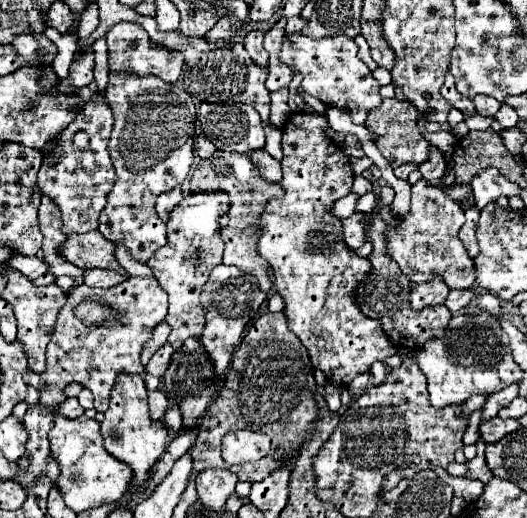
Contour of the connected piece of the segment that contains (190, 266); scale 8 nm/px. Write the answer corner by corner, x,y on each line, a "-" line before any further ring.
224,192
210,194
204,204
192,204
192,206
174,206
170,212
168,226
168,242
154,252
154,256
146,262
158,284
168,294
168,314
166,322
170,324
172,332
168,336
168,342
174,348
180,348
182,342
188,336
200,336
204,328
204,310
200,306
200,290
206,284
210,270
218,264
222,264
222,238
220,238
220,224
218,218
228,212
230,200

